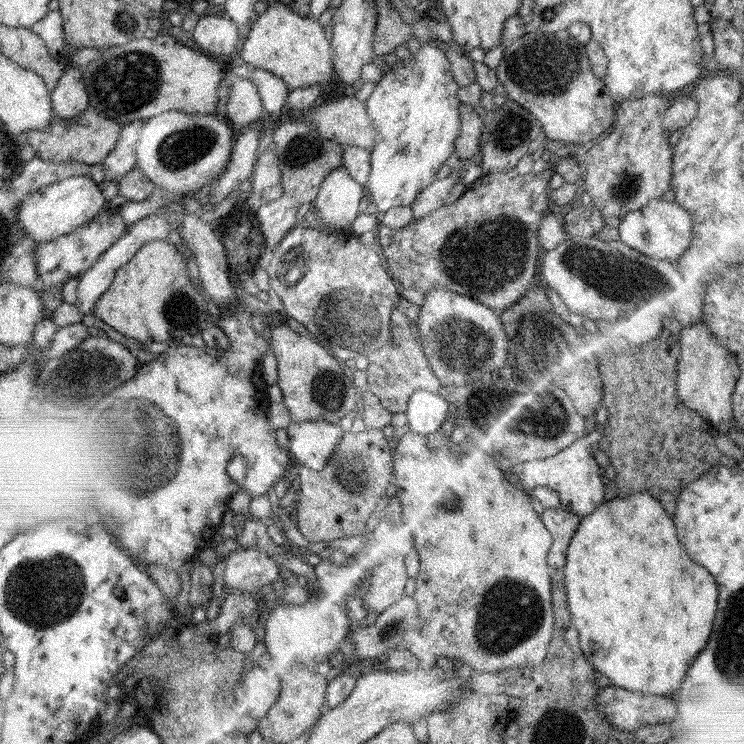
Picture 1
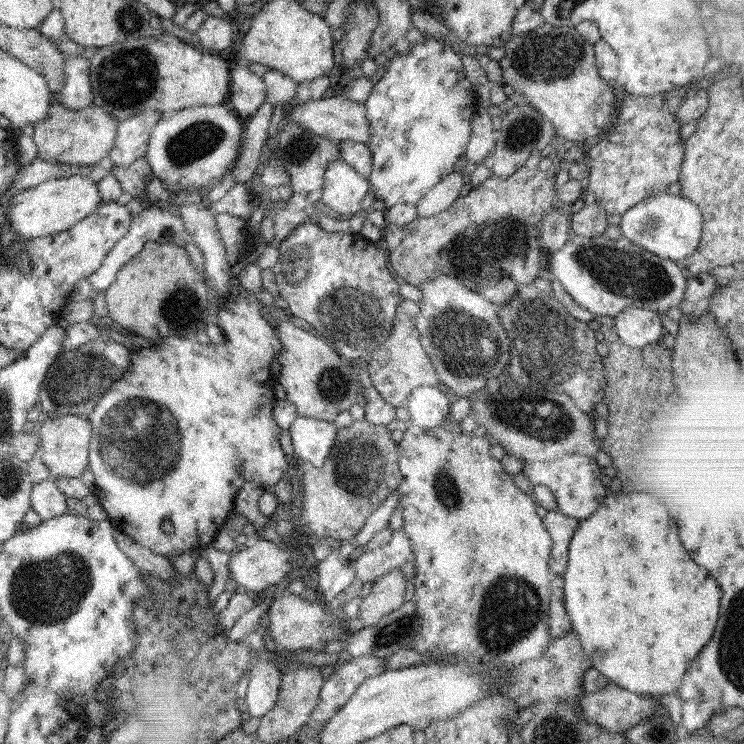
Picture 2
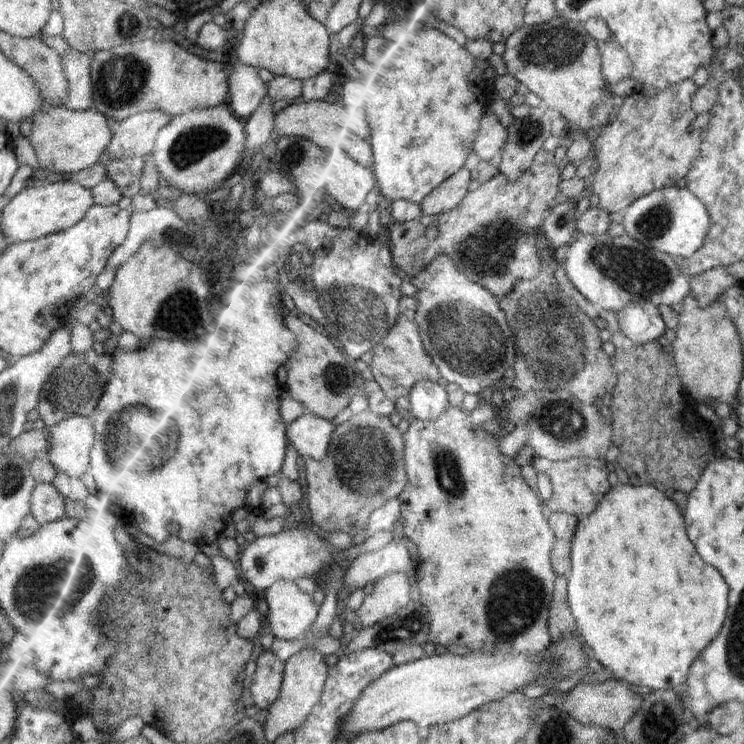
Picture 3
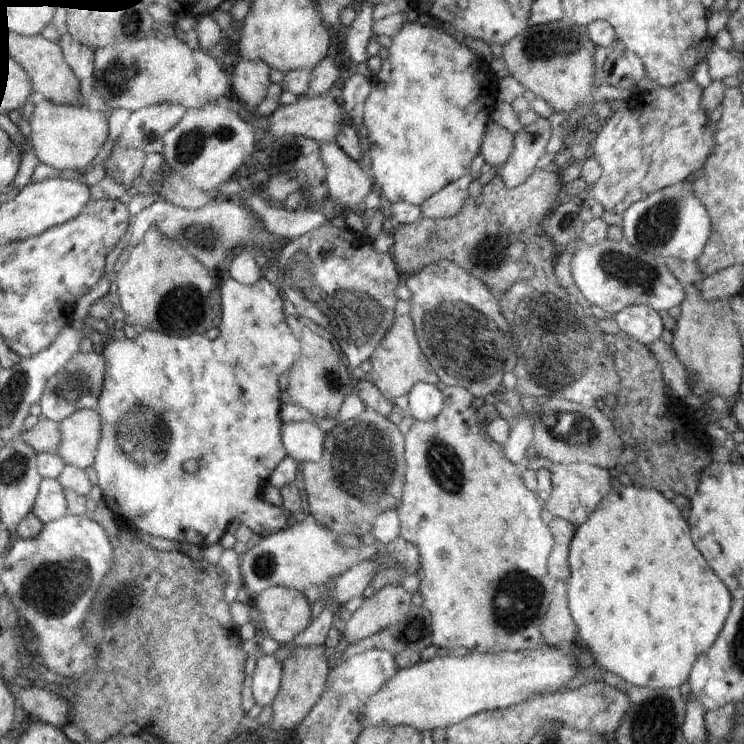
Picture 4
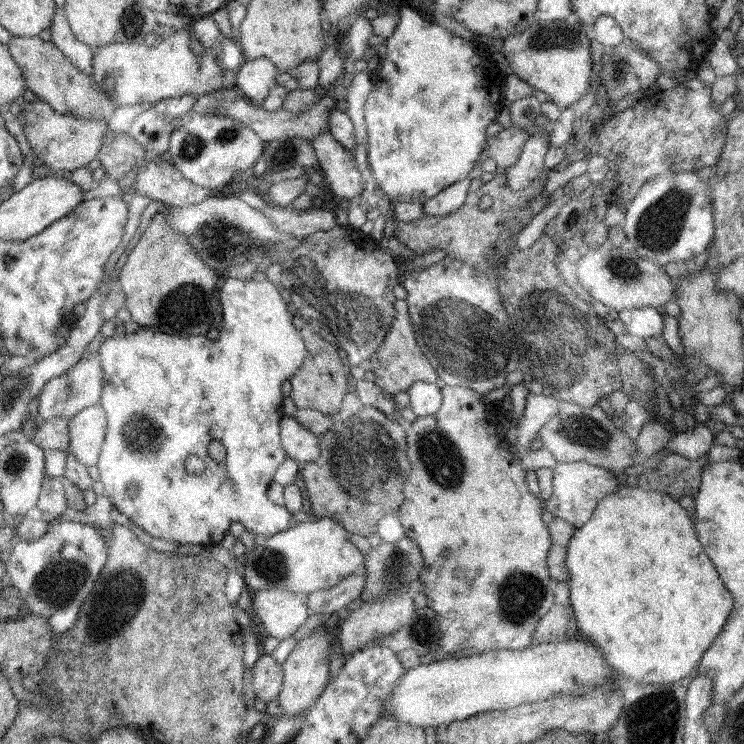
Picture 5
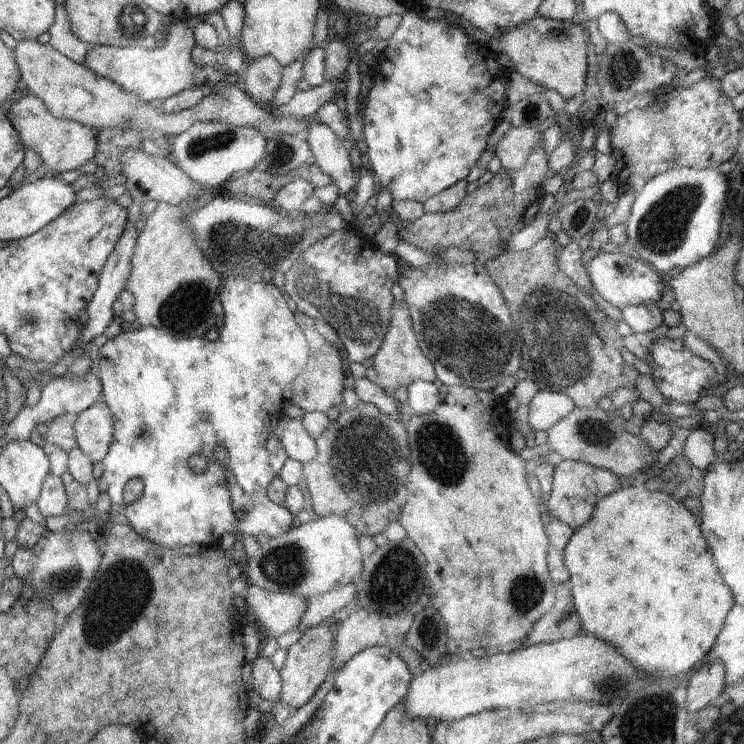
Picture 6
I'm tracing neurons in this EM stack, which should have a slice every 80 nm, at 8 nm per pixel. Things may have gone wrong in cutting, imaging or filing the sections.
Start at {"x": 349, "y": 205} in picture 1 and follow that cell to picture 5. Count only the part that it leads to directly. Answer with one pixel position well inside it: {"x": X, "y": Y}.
{"x": 338, "y": 166}

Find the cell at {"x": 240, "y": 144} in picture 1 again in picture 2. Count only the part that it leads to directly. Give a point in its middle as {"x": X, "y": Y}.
{"x": 257, "y": 132}

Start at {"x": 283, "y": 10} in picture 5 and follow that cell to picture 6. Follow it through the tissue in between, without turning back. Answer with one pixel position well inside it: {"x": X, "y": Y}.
{"x": 279, "y": 18}

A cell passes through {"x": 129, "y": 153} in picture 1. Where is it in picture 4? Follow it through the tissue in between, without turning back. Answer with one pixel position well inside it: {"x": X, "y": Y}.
{"x": 145, "y": 130}

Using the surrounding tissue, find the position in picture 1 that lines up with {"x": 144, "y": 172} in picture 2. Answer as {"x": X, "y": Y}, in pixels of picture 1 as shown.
{"x": 141, "y": 175}

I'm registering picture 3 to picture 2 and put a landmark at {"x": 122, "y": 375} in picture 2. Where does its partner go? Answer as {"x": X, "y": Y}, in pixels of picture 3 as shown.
{"x": 120, "y": 379}

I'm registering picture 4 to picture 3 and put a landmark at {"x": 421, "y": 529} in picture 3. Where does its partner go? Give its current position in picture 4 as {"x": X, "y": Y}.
{"x": 419, "y": 533}

